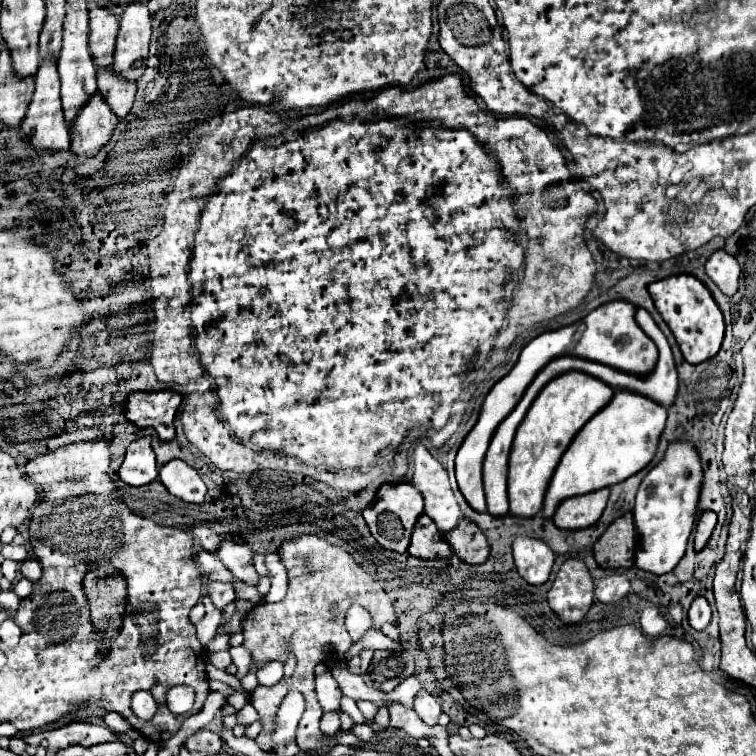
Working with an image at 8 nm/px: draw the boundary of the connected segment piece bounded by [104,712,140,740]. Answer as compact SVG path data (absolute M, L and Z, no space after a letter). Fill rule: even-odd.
M108 712L106 716L104 716L104 724L108 726L108 728L112 728L114 732L120 732L120 734L124 734L126 738L132 738L132 740L136 740L140 734L138 734L138 730L134 730L120 714L114 714L114 712Z

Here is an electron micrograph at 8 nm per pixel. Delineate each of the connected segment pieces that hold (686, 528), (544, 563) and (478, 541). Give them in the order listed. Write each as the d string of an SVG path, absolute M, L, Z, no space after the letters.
M672 442L664 460L648 472L638 488L634 504L634 524L638 532L638 550L634 566L656 576L668 574L680 562L686 550L688 536L694 526L696 504L702 484L702 466L698 452L688 442Z
M518 536L512 544L512 556L518 574L528 584L538 586L548 580L554 564L554 552L542 540L530 536Z
M460 520L460 524L444 534L454 554L466 564L482 564L490 554L490 546L482 530L470 520Z

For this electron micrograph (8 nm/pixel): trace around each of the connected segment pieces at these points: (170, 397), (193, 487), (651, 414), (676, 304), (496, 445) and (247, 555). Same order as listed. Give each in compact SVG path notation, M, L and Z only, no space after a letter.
M172 390L162 392L130 392L124 404L124 416L138 428L154 428L160 440L172 440L174 416L182 396Z
M170 460L160 468L160 482L172 496L184 502L204 502L206 484L198 472L182 460Z
M616 390L610 404L600 410L572 440L564 452L544 496L542 516L554 516L562 500L576 494L588 494L606 486L614 486L628 476L646 468L658 448L660 436L666 426L666 408L650 398L634 392Z
M678 274L678 276L670 276L650 284L648 290L656 310L660 312L660 316L672 330L684 358L690 364L700 364L718 354L722 338L724 338L724 318L712 294L698 278L690 274Z
M506 418L498 426L484 460L484 492L486 492L488 512L492 516L508 514L508 494L506 494L508 456L520 420L522 418Z
M224 540L218 548L218 552L214 552L214 554L224 562L224 566L234 574L236 580L242 580L242 582L252 584L252 586L258 584L260 576L254 570L252 548L248 548L246 544L236 544L236 542Z

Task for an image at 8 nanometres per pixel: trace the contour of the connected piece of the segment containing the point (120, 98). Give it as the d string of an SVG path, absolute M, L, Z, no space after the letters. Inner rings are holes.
M98 68L98 92L106 104L110 104L110 110L114 110L118 118L124 118L134 104L136 84L122 80L112 72L112 68Z

